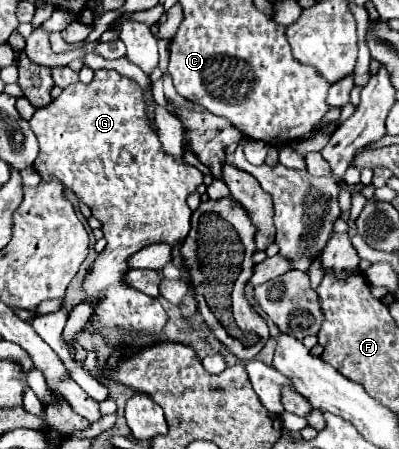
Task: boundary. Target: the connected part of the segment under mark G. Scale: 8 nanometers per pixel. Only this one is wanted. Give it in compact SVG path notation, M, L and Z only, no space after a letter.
M95 70L91 84L77 82L67 86L49 106L37 108L29 124L39 140L39 156L33 164L39 176L45 182L55 178L65 188L73 190L75 196L85 202L93 210L93 216L103 224L101 230L105 234L107 246L103 252L99 252L83 278L85 296L97 298L89 318L89 332L101 334L107 328L123 328L129 332L141 332L145 336L161 334L167 324L167 314L159 298L151 298L127 284L127 272L131 270L127 260L145 246L163 242L175 248L185 240L191 228L191 208L187 206L187 196L195 192L205 174L191 164L175 160L163 150L157 128L153 128L147 116L147 104L141 88L115 70Z

